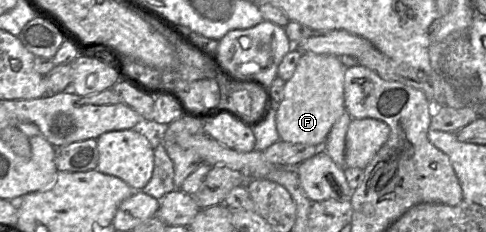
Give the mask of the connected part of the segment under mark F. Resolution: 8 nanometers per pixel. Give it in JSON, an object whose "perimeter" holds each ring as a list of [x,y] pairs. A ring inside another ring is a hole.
{"perimeter":[[[303,52],[297,68],[284,89],[284,98],[276,111],[281,140],[323,146],[335,122],[346,111],[344,78],[347,67],[338,56]]]}

